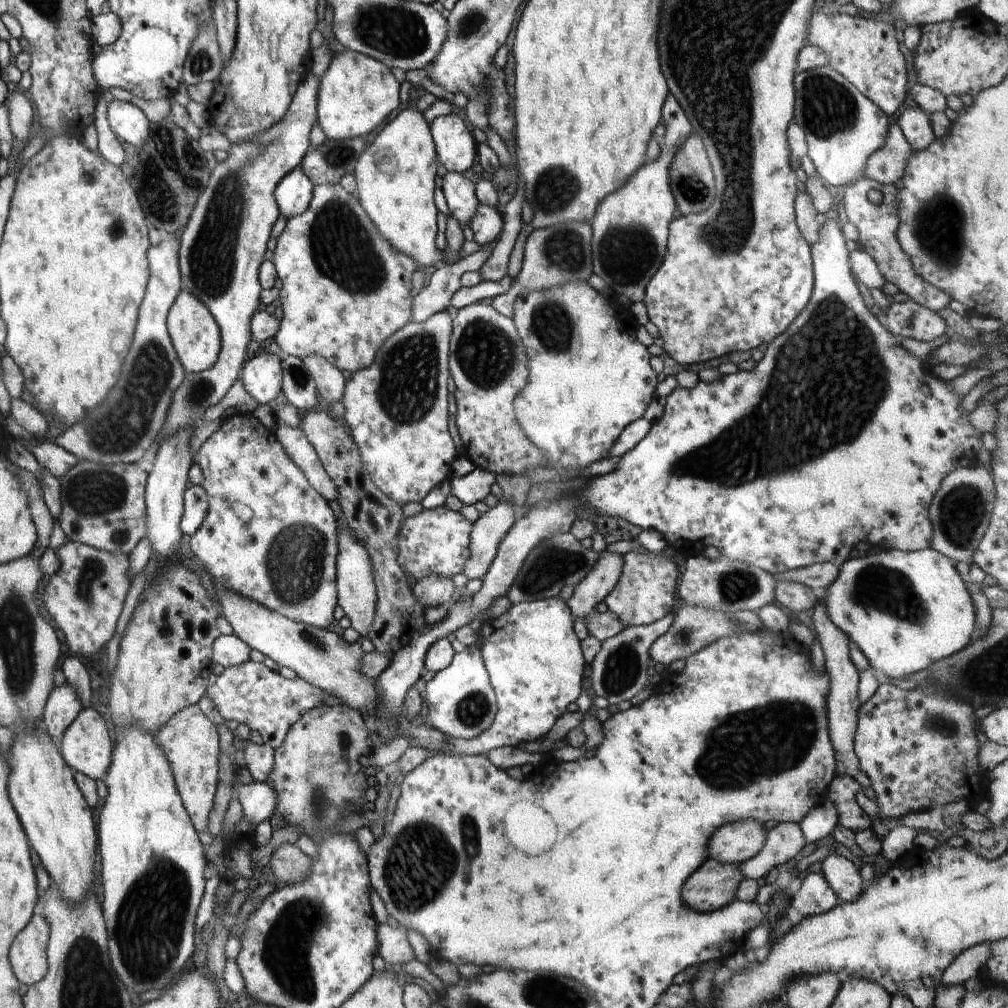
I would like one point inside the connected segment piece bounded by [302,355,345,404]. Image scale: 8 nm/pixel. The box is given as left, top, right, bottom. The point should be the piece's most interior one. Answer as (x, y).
(330, 383)

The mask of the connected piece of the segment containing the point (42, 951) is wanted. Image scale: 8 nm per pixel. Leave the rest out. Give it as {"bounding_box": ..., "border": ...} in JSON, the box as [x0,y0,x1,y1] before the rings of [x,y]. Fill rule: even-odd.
{"bounding_box":[10,916,51,986],"border":[[[33,916],[26,926],[26,932],[14,941],[14,948],[10,950],[10,964],[14,964],[13,972],[18,972],[18,980],[28,986],[40,983],[46,976],[47,944],[51,928],[42,916]]]}

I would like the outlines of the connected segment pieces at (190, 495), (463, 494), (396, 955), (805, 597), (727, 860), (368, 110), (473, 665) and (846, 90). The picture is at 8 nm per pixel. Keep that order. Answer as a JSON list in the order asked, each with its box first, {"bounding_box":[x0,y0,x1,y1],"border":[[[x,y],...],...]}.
[{"bounding_box":[180,485,209,536],"border":[[[192,485],[183,494],[183,513],[180,530],[192,536],[202,526],[209,509],[209,500],[202,485]]]},{"bounding_box":[450,468,495,504],"border":[[[475,468],[466,476],[450,479],[452,495],[461,500],[462,504],[482,502],[490,494],[490,486],[495,480],[495,474]]]},{"bounding_box":[377,923,414,966],"border":[[[387,923],[377,924],[377,952],[392,966],[410,962],[414,958],[414,951],[406,938],[407,931],[404,927],[393,928]]]},{"bounding_box":[774,581,819,613],"border":[[[778,581],[774,596],[775,602],[780,602],[781,606],[799,613],[815,607],[819,599],[819,592],[799,582]]]},{"bounding_box":[708,819,767,865],"border":[[[754,819],[726,823],[709,838],[708,858],[724,864],[741,865],[756,856],[764,846],[767,831]]]},{"bounding_box":[315,48,400,141],"border":[[[339,48],[319,80],[315,122],[333,141],[364,137],[400,106],[400,85],[392,71],[371,56]]]},{"bounding_box":[425,647,497,740],"border":[[[466,647],[462,652],[455,653],[452,662],[445,669],[438,671],[426,683],[426,700],[430,714],[425,720],[450,738],[470,740],[482,734],[493,723],[497,711],[497,702],[480,648],[474,650],[474,648]]]},{"bounding_box":[793,65,888,186],"border":[[[826,65],[797,72],[793,78],[793,121],[802,128],[815,174],[827,184],[842,186],[864,179],[868,157],[887,141],[888,115],[837,70]]]}]

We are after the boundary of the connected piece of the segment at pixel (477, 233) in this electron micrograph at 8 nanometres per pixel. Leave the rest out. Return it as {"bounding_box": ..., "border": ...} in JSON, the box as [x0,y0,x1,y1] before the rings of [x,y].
{"bounding_box":[469,204,503,246],"border":[[[479,204],[469,226],[474,233],[474,240],[485,246],[496,243],[503,229],[503,216],[497,207]]]}

